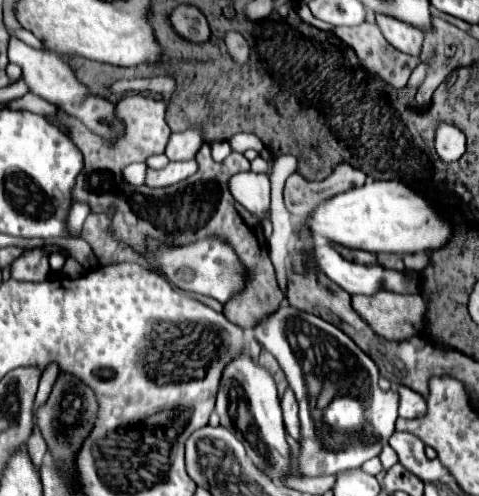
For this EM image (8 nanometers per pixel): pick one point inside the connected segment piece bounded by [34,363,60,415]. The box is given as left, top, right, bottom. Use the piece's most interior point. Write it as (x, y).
(47, 380)

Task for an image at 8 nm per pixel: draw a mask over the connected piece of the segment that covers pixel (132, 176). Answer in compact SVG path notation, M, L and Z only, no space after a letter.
M129 164L123 172L125 176L125 182L127 184L133 184L133 186L141 186L145 184L145 164Z

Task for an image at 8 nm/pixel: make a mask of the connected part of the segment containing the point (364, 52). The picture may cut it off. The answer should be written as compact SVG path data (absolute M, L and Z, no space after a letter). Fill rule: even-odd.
M363 22L363 24L353 26L353 28L333 28L331 34L337 36L339 40L347 42L347 44L355 50L357 58L359 58L361 64L365 66L365 72L375 74L375 76L381 78L381 80L387 80L387 84L391 84L393 88L405 88L411 70L419 64L417 58L413 58L413 56L405 56L403 52L393 50L393 46L387 44L387 40L383 38L383 34L381 34L381 30L379 30L377 24Z

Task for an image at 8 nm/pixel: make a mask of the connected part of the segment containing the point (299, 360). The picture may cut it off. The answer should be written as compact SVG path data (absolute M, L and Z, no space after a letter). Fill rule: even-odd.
M287 304L261 318L253 326L253 334L261 348L277 358L289 388L295 392L303 432L297 464L305 476L361 468L369 458L381 454L395 432L399 394L377 386L375 362L343 330Z

